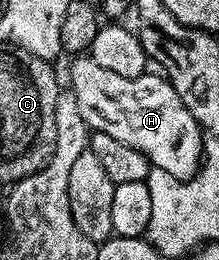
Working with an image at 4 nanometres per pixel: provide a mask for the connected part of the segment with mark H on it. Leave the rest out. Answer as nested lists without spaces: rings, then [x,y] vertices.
[[[88,54],[78,55],[74,60],[77,61],[69,68],[67,84],[78,100],[80,113],[93,132],[109,134],[124,146],[134,147],[146,156],[152,167],[167,170],[167,174],[175,178],[189,180],[197,175],[202,162],[203,129],[197,125],[187,106],[183,106],[179,94],[175,94],[175,90],[164,75],[146,74],[135,78],[123,78],[123,74],[103,70],[103,66],[99,66],[99,62],[95,62]]]

